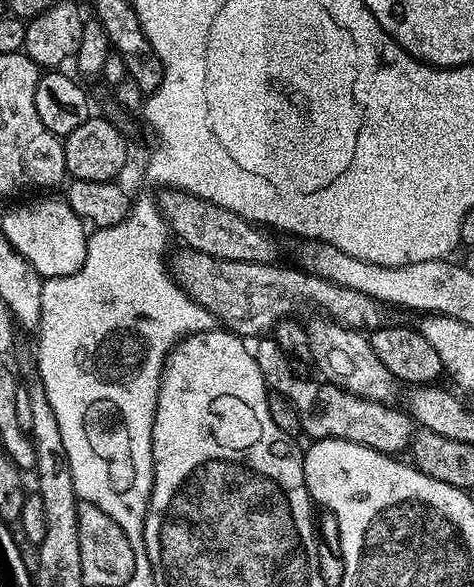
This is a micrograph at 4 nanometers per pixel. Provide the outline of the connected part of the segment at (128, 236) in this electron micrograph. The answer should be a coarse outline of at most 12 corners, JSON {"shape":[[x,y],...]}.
{"shape":[[154,200],[41,291],[79,501],[143,536],[163,369],[216,328]]}

